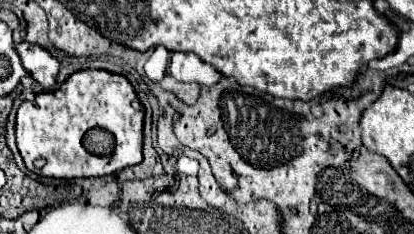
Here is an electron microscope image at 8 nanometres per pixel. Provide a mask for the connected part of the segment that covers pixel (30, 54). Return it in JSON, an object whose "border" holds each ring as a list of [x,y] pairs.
{"border":[[[19,43],[17,53],[23,61],[23,67],[37,83],[47,89],[55,85],[55,77],[59,73],[59,61],[55,57],[51,57],[43,47],[31,43]]]}

